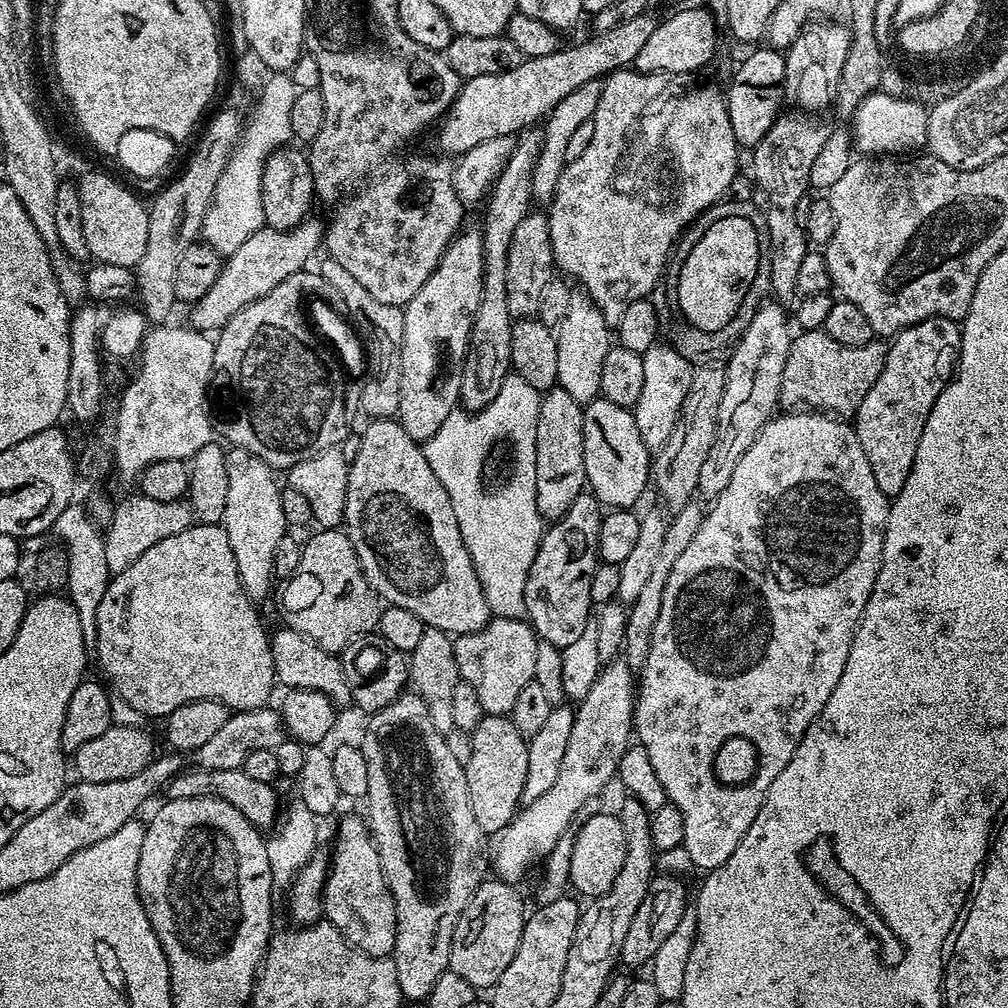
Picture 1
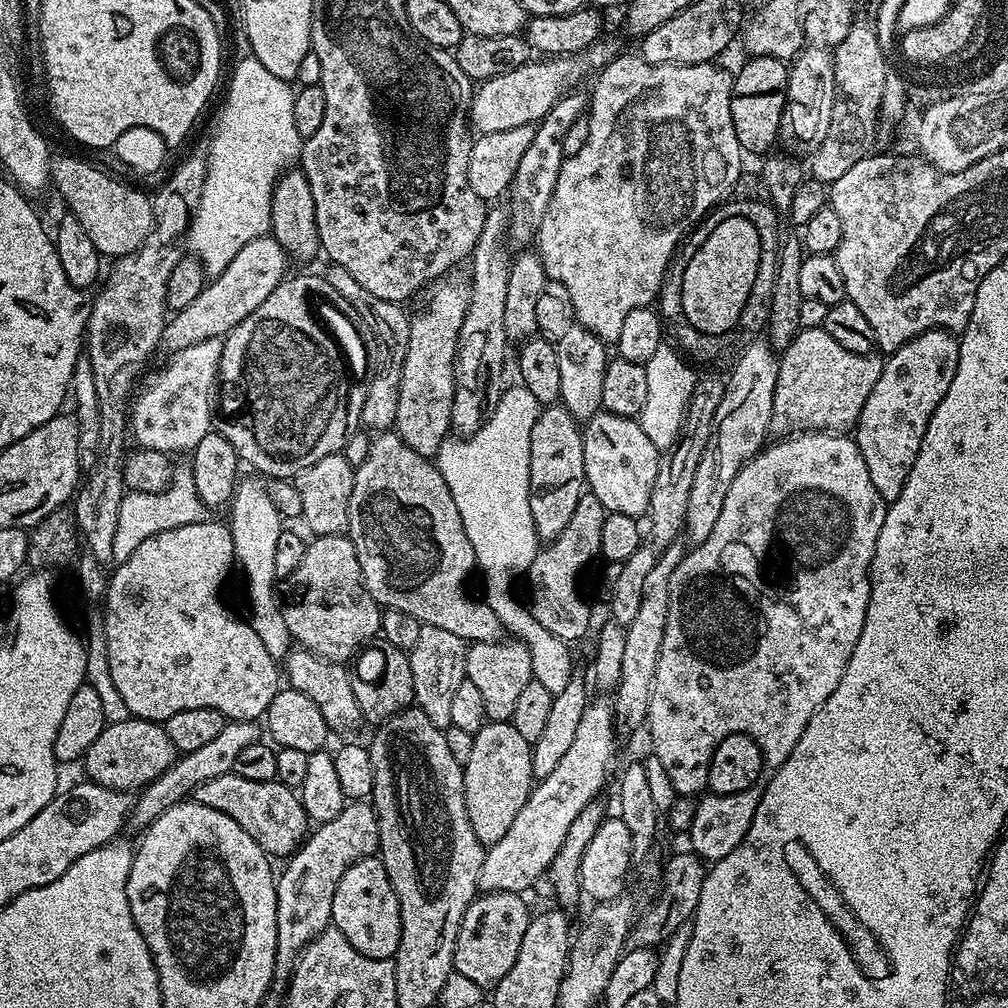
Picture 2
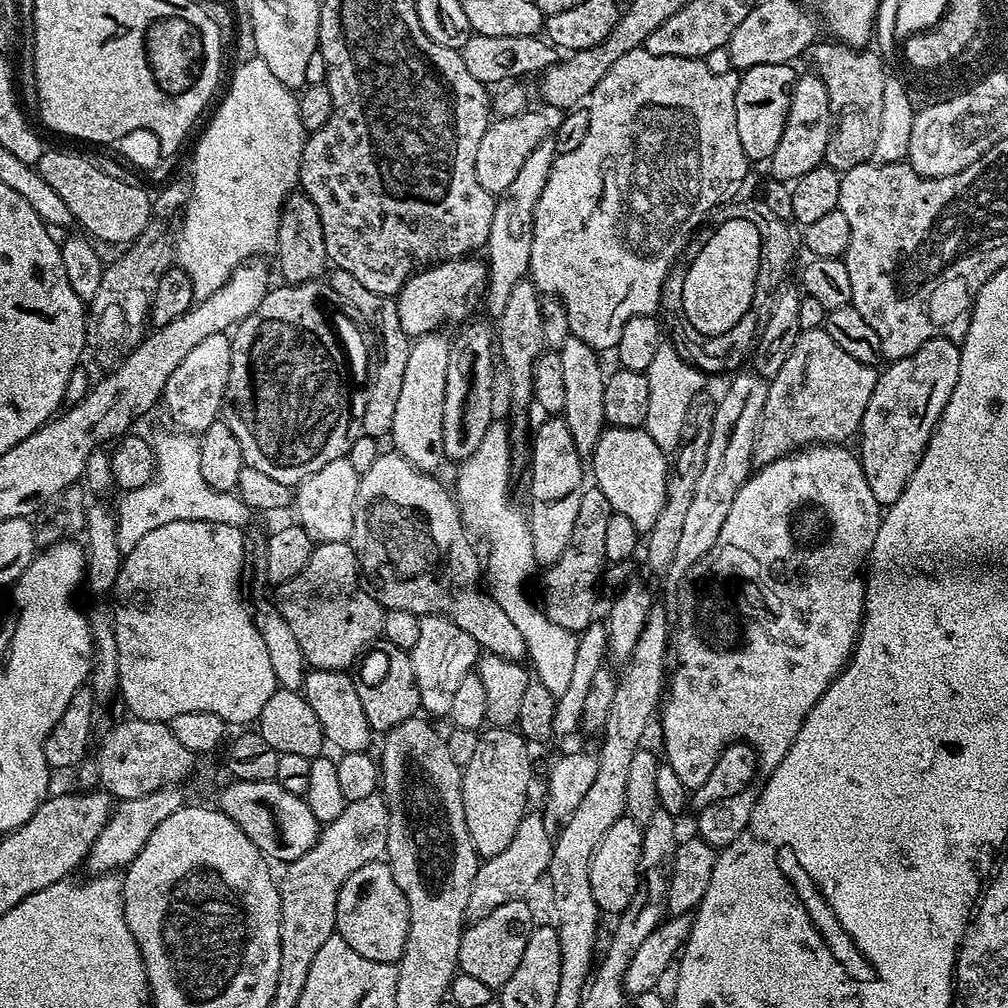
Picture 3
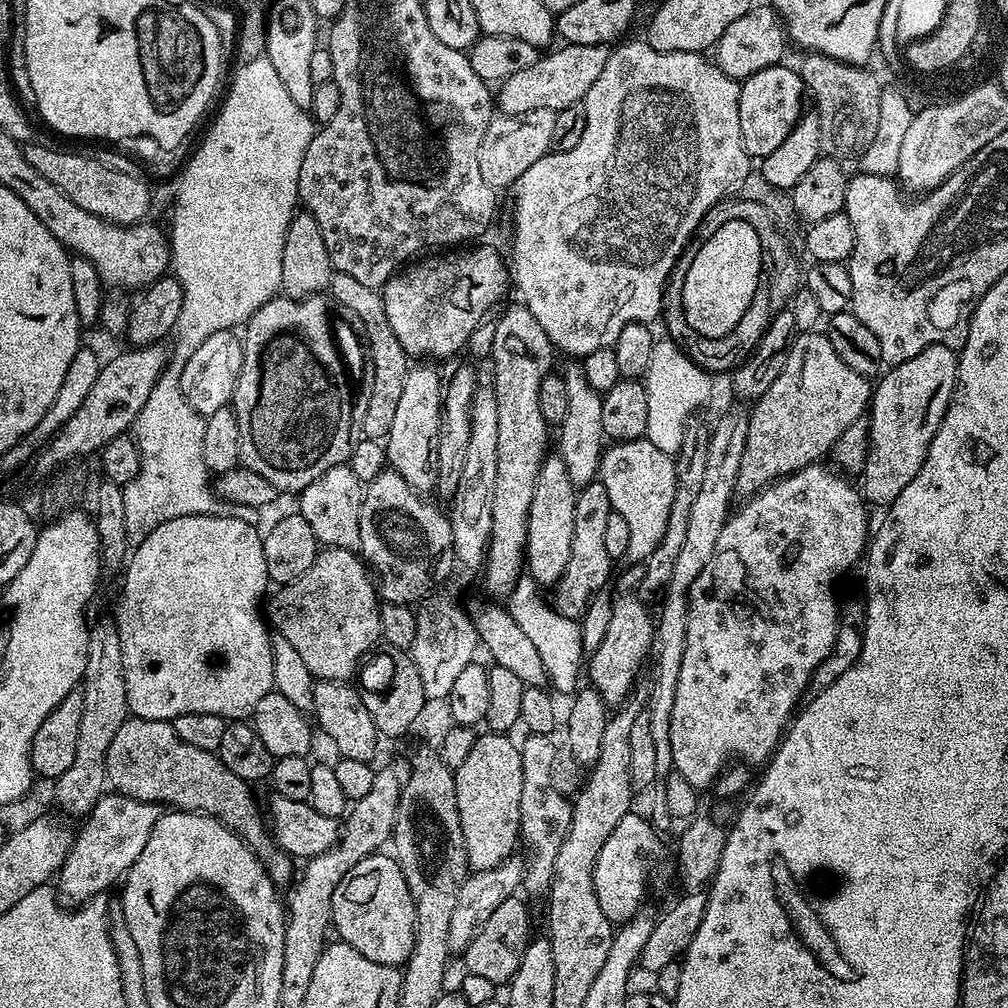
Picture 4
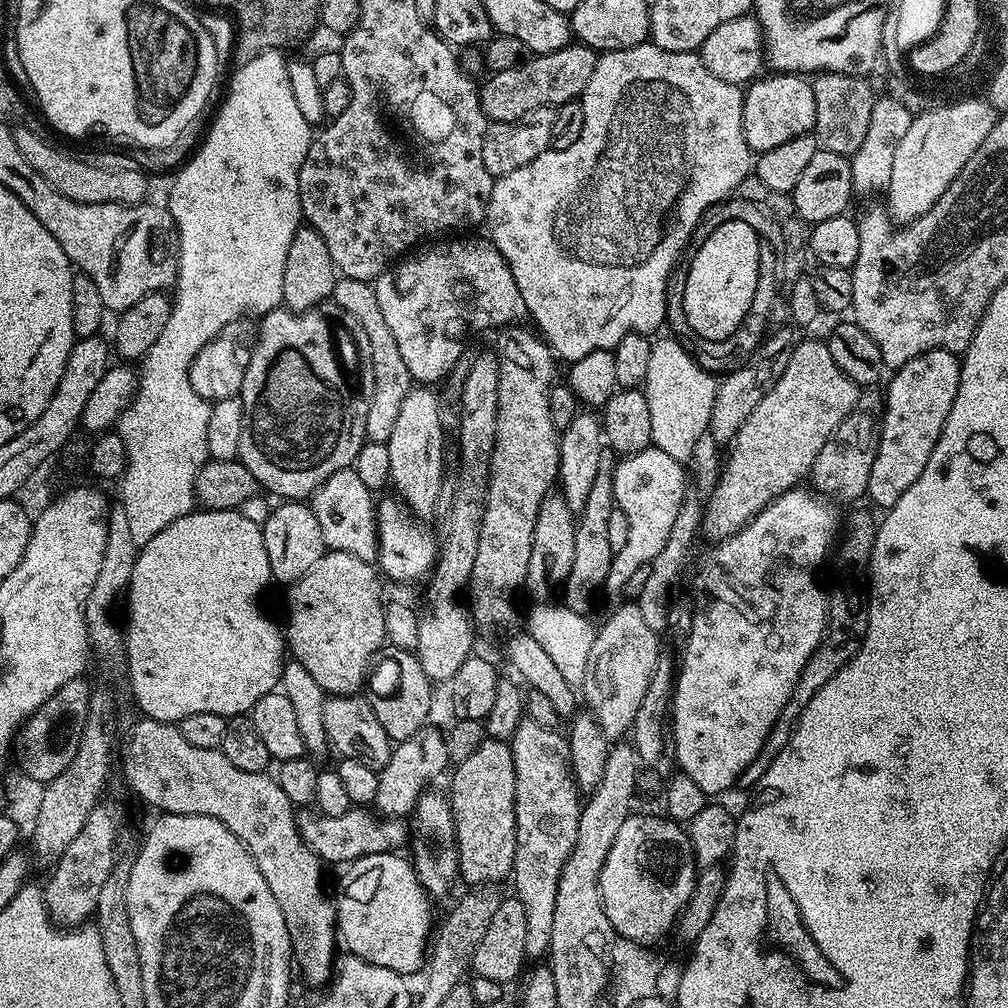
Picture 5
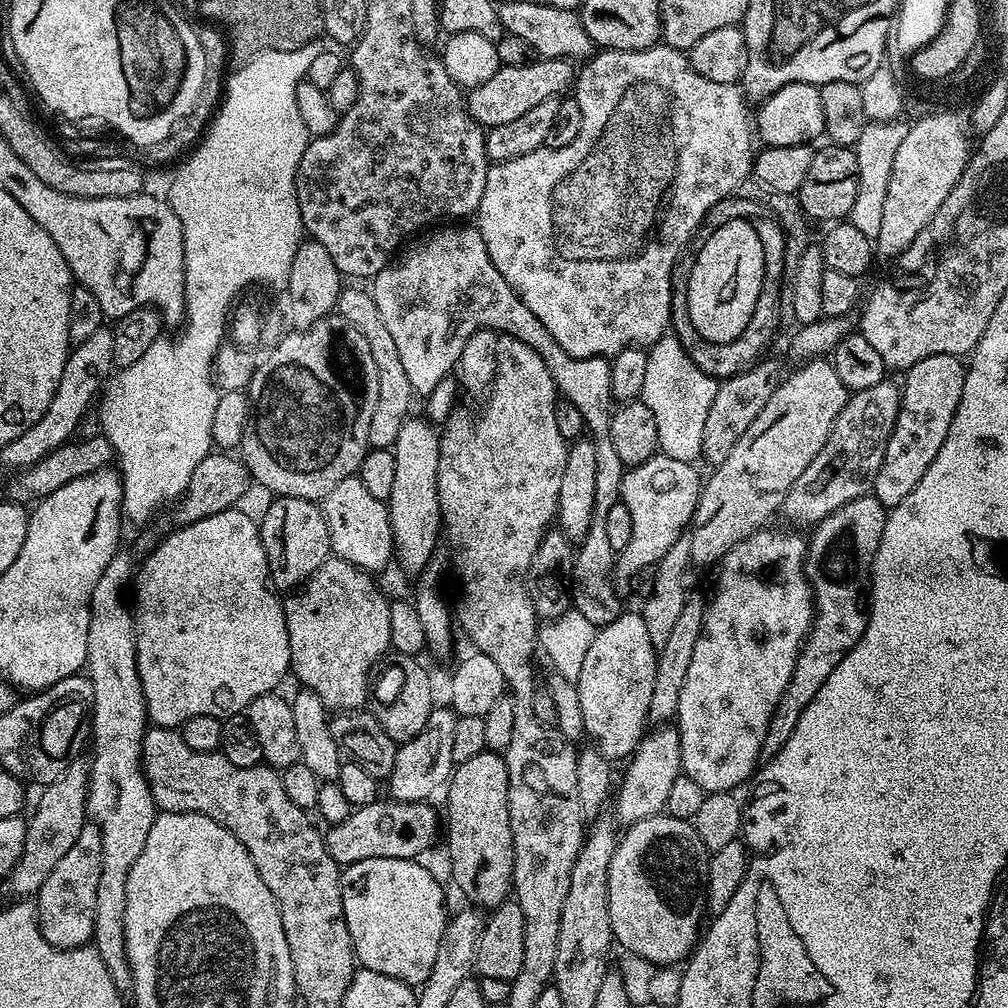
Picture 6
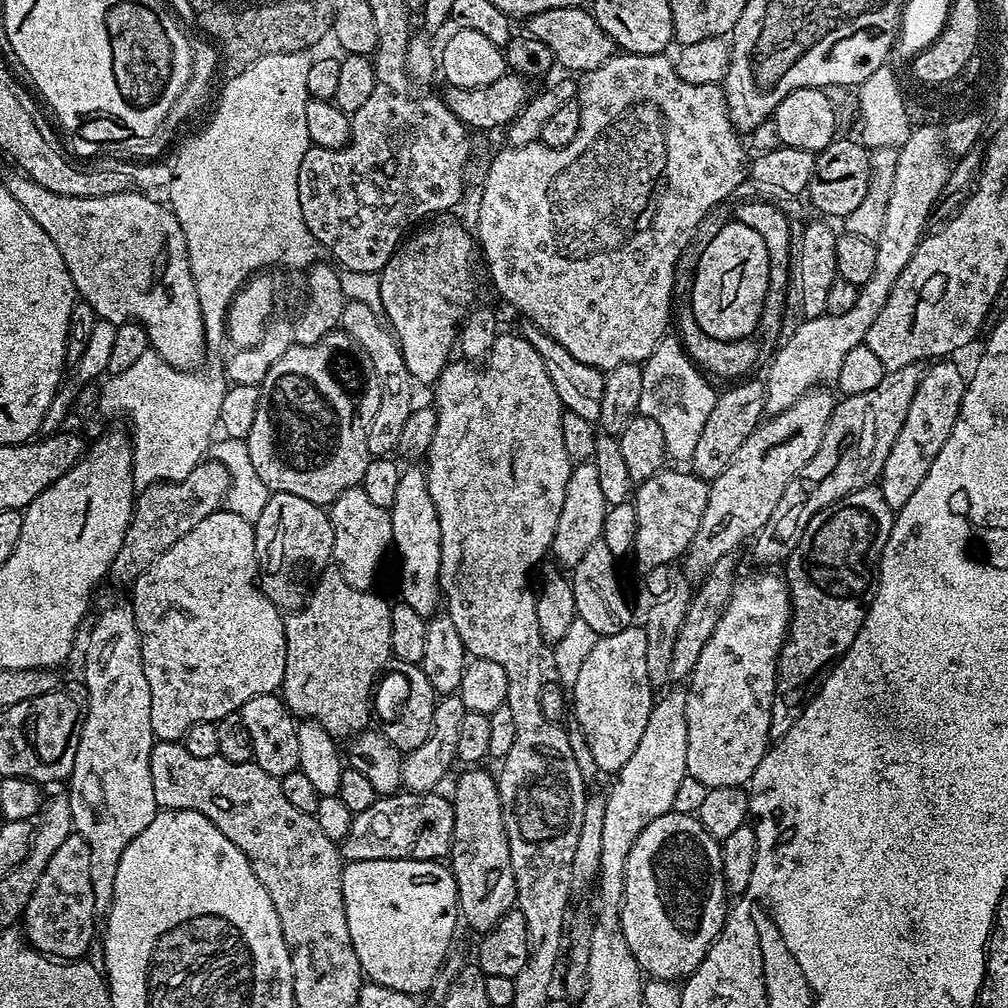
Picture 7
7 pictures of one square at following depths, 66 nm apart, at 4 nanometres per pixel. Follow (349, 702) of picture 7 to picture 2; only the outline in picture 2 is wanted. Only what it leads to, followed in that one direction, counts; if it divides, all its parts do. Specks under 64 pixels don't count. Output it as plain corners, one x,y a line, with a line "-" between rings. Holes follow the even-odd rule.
346,534
307,541
298,570
283,581
280,609
299,647
336,664
348,662
380,631
381,605
366,590
354,542

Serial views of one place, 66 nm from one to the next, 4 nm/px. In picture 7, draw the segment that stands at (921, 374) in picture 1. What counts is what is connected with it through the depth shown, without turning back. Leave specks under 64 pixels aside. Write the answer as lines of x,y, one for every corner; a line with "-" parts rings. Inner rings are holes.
948,358
933,363
925,371
922,382
918,382
918,390
914,390
914,402
910,402
910,410
906,414
906,422
902,422
902,430
898,430
898,438
894,438
894,446
890,446
890,455
886,457
886,466
882,466
878,487
882,498
886,498
886,506
899,510
910,502
914,490
922,486
922,478
926,478
930,466
934,466
934,458
938,458
938,450
950,438
950,430
954,430
954,422
958,418
958,410
962,406
964,389
966,387
965,373
960,373
960,368

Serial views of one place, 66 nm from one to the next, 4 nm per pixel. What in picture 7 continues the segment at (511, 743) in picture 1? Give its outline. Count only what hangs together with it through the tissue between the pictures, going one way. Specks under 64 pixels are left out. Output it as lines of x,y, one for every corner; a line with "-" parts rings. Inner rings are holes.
472,766
456,780
456,793
450,799
454,806
454,838
450,853
452,876
458,890
458,912
476,934
492,929
499,920
516,908
514,866
510,862
510,842
502,822
500,786
495,775

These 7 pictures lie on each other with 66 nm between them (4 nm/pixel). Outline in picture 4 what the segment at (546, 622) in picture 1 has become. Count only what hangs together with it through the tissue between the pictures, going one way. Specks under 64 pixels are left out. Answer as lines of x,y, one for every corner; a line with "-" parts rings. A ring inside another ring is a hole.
599,478
583,485
576,493
574,508
574,543
570,545
570,562
566,562
566,570
555,581
556,600
554,606
566,618
579,621
586,614
588,604
593,596
601,591
604,583
614,576
614,562
610,554
606,554
602,533
612,513
610,498
606,495
606,486

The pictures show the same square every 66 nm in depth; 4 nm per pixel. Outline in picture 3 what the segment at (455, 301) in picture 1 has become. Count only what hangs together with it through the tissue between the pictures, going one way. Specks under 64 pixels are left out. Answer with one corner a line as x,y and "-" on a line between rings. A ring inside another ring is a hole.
439,331
426,333
412,340
410,358
406,361
406,375
402,378
402,390
394,406
394,426
390,433
391,447
406,458
418,470
439,473
440,463
445,463
442,446
442,414
446,399
446,366
449,365
449,337
440,336

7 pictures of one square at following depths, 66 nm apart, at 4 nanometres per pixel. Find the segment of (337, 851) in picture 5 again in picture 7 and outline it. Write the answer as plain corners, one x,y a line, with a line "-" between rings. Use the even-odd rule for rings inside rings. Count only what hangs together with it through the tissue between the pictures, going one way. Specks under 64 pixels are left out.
401,790
395,792
393,796
381,796
370,806
370,810
362,810
352,817
350,834
342,841
342,856
348,862
374,862
375,860
438,860
443,861
452,851
452,839
454,838
454,806
447,795
439,796
439,791
430,792
410,792

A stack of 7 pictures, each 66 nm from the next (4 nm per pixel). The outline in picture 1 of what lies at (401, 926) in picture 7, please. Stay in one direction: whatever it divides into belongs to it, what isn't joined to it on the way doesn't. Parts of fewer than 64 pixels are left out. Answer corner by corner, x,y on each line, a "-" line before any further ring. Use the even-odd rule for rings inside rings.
363,815
348,816
340,824
340,837
336,840
336,857
331,857
328,880
324,884
324,916
327,923
333,924
353,948
371,956
391,957
396,941
396,907
386,878
382,874
378,850
372,842

